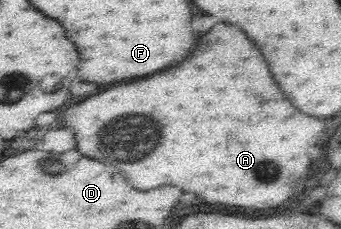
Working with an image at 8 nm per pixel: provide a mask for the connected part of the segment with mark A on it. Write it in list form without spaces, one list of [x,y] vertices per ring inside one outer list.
[[[217,24],[205,36],[223,38],[203,38],[181,64],[85,98],[65,112],[62,124],[75,135],[76,149],[83,156],[119,168],[135,190],[169,184],[183,192],[195,192],[209,204],[255,210],[279,206],[295,194],[295,186],[307,176],[311,160],[305,154],[311,140],[325,130],[325,122],[299,112],[285,98],[267,70],[267,60],[241,30]]]

